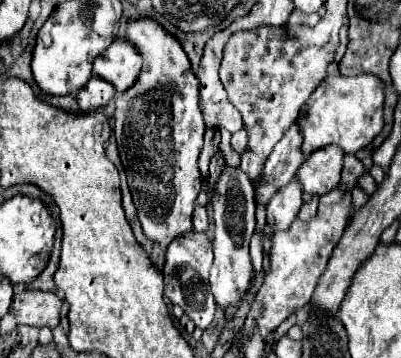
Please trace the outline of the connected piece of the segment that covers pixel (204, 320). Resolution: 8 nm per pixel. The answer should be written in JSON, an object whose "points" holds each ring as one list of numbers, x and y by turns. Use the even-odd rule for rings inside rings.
{"points":[[191,232,171,242,171,246,167,248,167,260,163,266,165,296,173,304,179,304,185,310,185,314,195,322,195,326,201,330,211,326,213,314,215,314,215,300,207,286,211,262,213,262,213,240,205,232]]}

